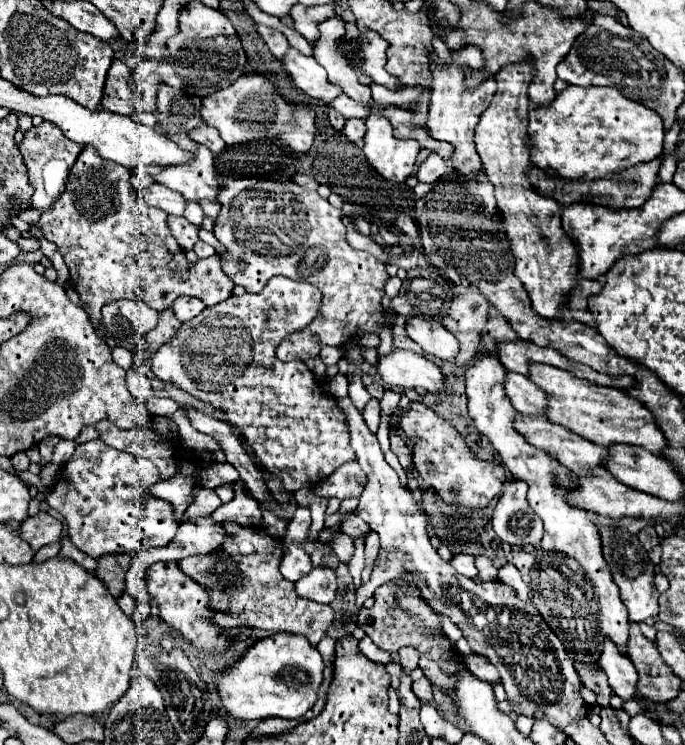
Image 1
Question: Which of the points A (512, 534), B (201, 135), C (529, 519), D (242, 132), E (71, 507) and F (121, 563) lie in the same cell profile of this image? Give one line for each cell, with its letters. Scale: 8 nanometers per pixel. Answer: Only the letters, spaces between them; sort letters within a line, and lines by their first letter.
A C
B
D
E
F

